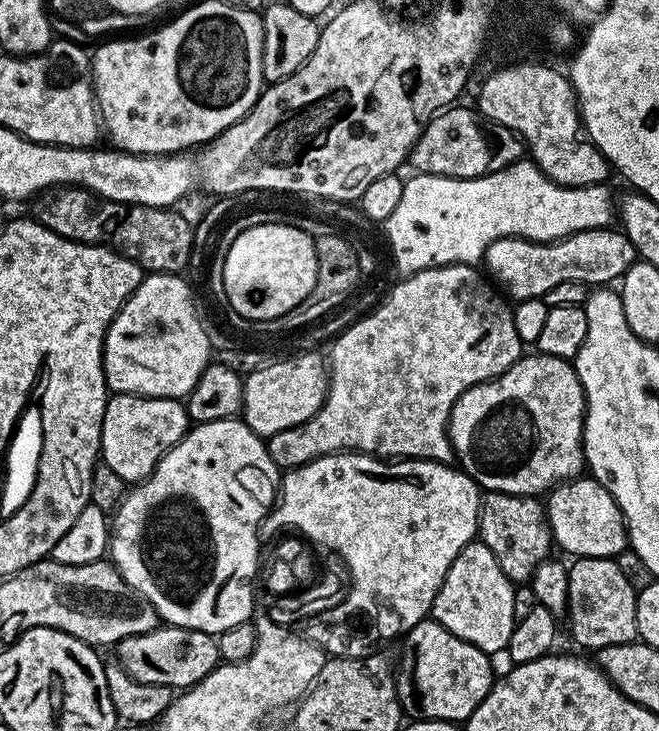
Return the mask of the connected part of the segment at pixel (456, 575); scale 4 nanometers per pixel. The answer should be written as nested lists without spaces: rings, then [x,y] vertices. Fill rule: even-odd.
[[[473,542],[460,551],[450,570],[446,570],[446,578],[434,598],[430,616],[450,630],[450,634],[478,646],[478,650],[489,654],[503,653],[516,625],[515,592],[513,581],[502,574],[502,566],[498,566],[498,558],[490,554],[490,546]]]

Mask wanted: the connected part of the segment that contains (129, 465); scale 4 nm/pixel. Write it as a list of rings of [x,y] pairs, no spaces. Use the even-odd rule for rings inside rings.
[[[122,392],[119,394],[109,395],[108,405],[104,411],[104,417],[102,418],[102,438],[100,439],[100,454],[103,460],[103,463],[110,466],[110,470],[114,470],[114,474],[118,474],[118,478],[122,478],[129,485],[135,486],[140,483],[141,480],[148,479],[148,475],[156,469],[158,462],[163,456],[166,455],[171,448],[177,444],[181,438],[183,438],[190,427],[190,421],[188,418],[187,407],[179,399],[169,398],[167,396],[131,396],[129,392]]]

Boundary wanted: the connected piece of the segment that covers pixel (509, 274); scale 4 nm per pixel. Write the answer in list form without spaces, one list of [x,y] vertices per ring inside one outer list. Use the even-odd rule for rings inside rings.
[[[612,226],[591,228],[585,232],[575,232],[564,240],[553,240],[550,244],[507,236],[495,240],[489,246],[482,264],[483,267],[488,267],[487,275],[516,302],[539,300],[550,290],[554,290],[554,286],[562,286],[562,282],[608,286],[619,281],[638,260],[636,248],[627,234],[623,230],[615,232],[614,229]]]

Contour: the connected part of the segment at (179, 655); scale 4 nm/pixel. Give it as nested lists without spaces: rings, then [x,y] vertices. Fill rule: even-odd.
[[[158,626],[146,634],[134,634],[120,641],[114,648],[115,659],[126,674],[138,682],[161,684],[173,690],[187,690],[221,663],[216,636],[211,632],[199,632],[189,628]]]

